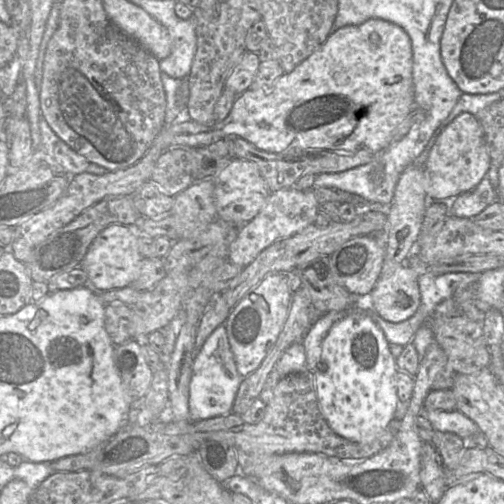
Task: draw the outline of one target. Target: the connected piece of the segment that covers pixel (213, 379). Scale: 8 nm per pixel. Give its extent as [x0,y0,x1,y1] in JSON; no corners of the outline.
[189,326,243,421]

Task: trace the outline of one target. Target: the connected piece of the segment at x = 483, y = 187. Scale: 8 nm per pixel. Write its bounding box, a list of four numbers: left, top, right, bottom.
[450,168,497,218]

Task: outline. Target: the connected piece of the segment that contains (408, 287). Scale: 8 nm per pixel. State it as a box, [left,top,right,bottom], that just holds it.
[370,265,420,323]

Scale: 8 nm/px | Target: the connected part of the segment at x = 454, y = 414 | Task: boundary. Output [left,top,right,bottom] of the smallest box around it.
[419,410,479,440]

